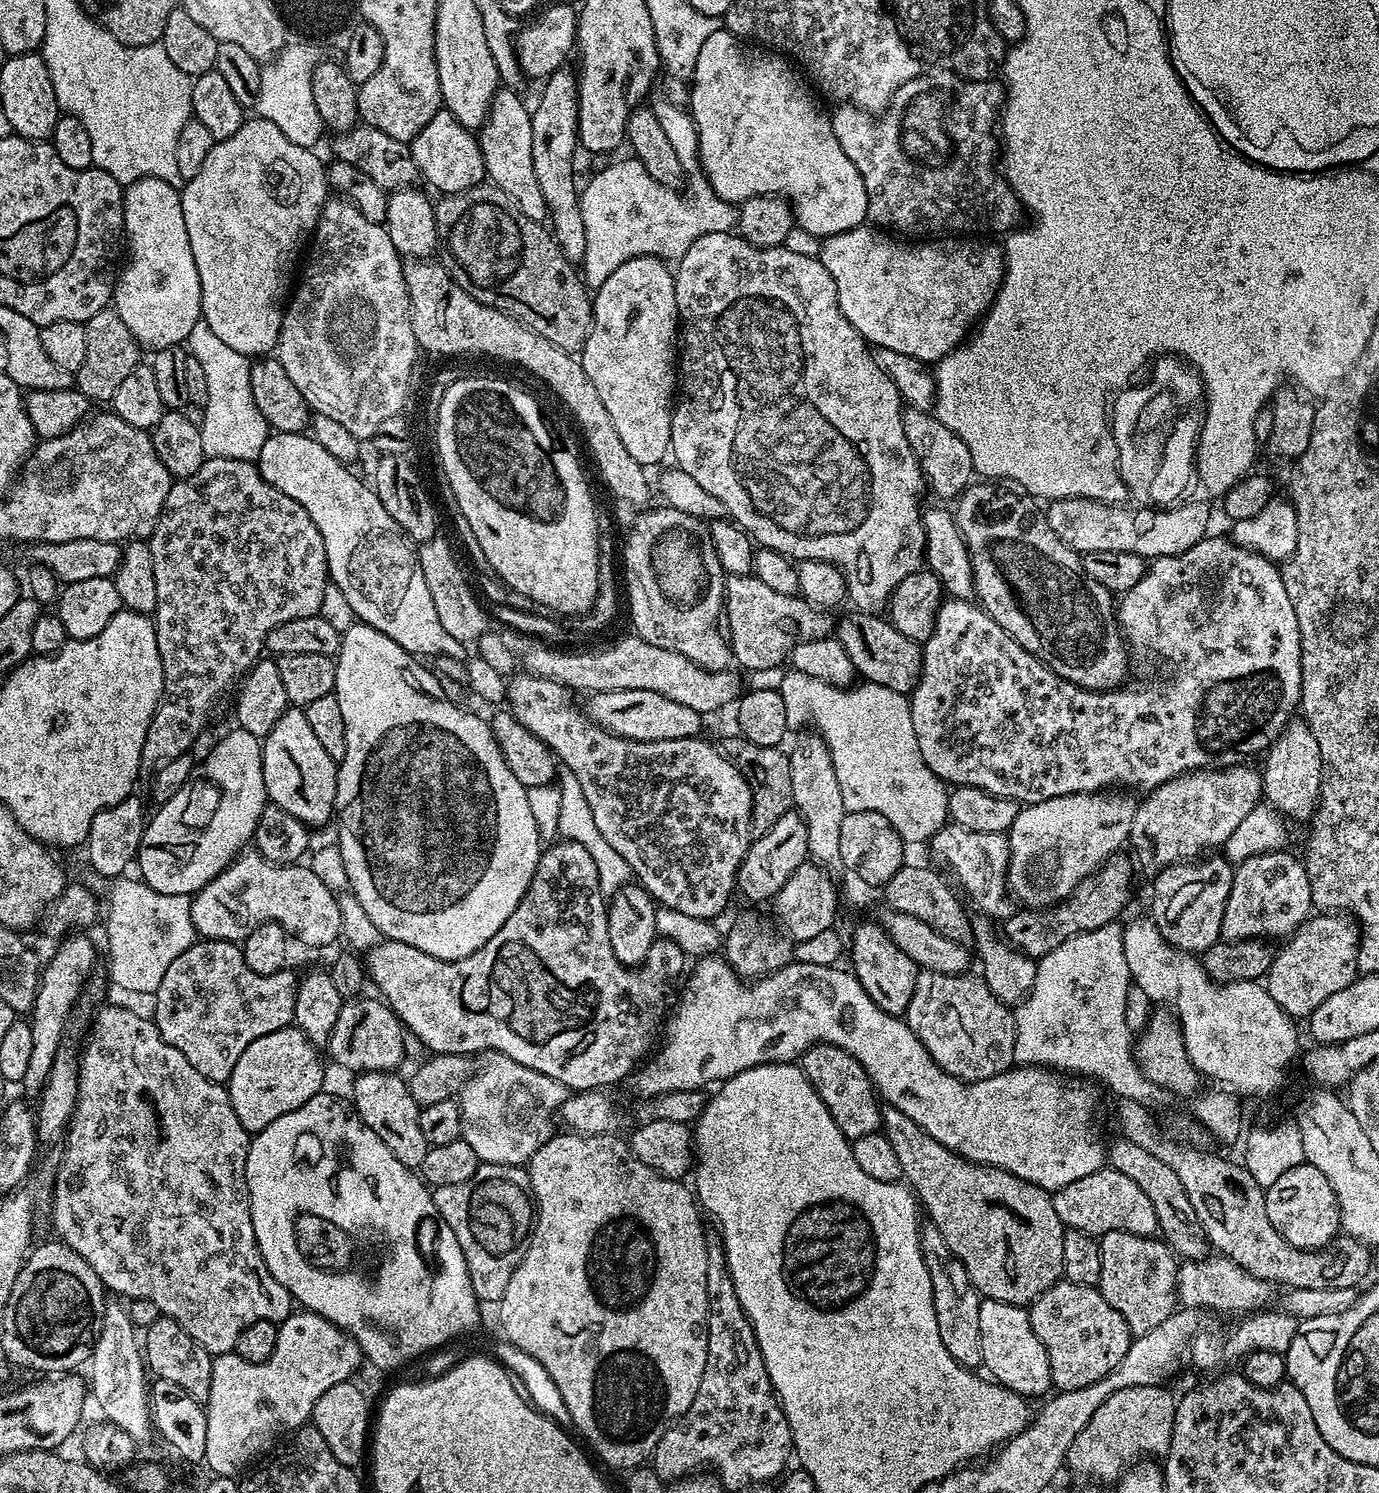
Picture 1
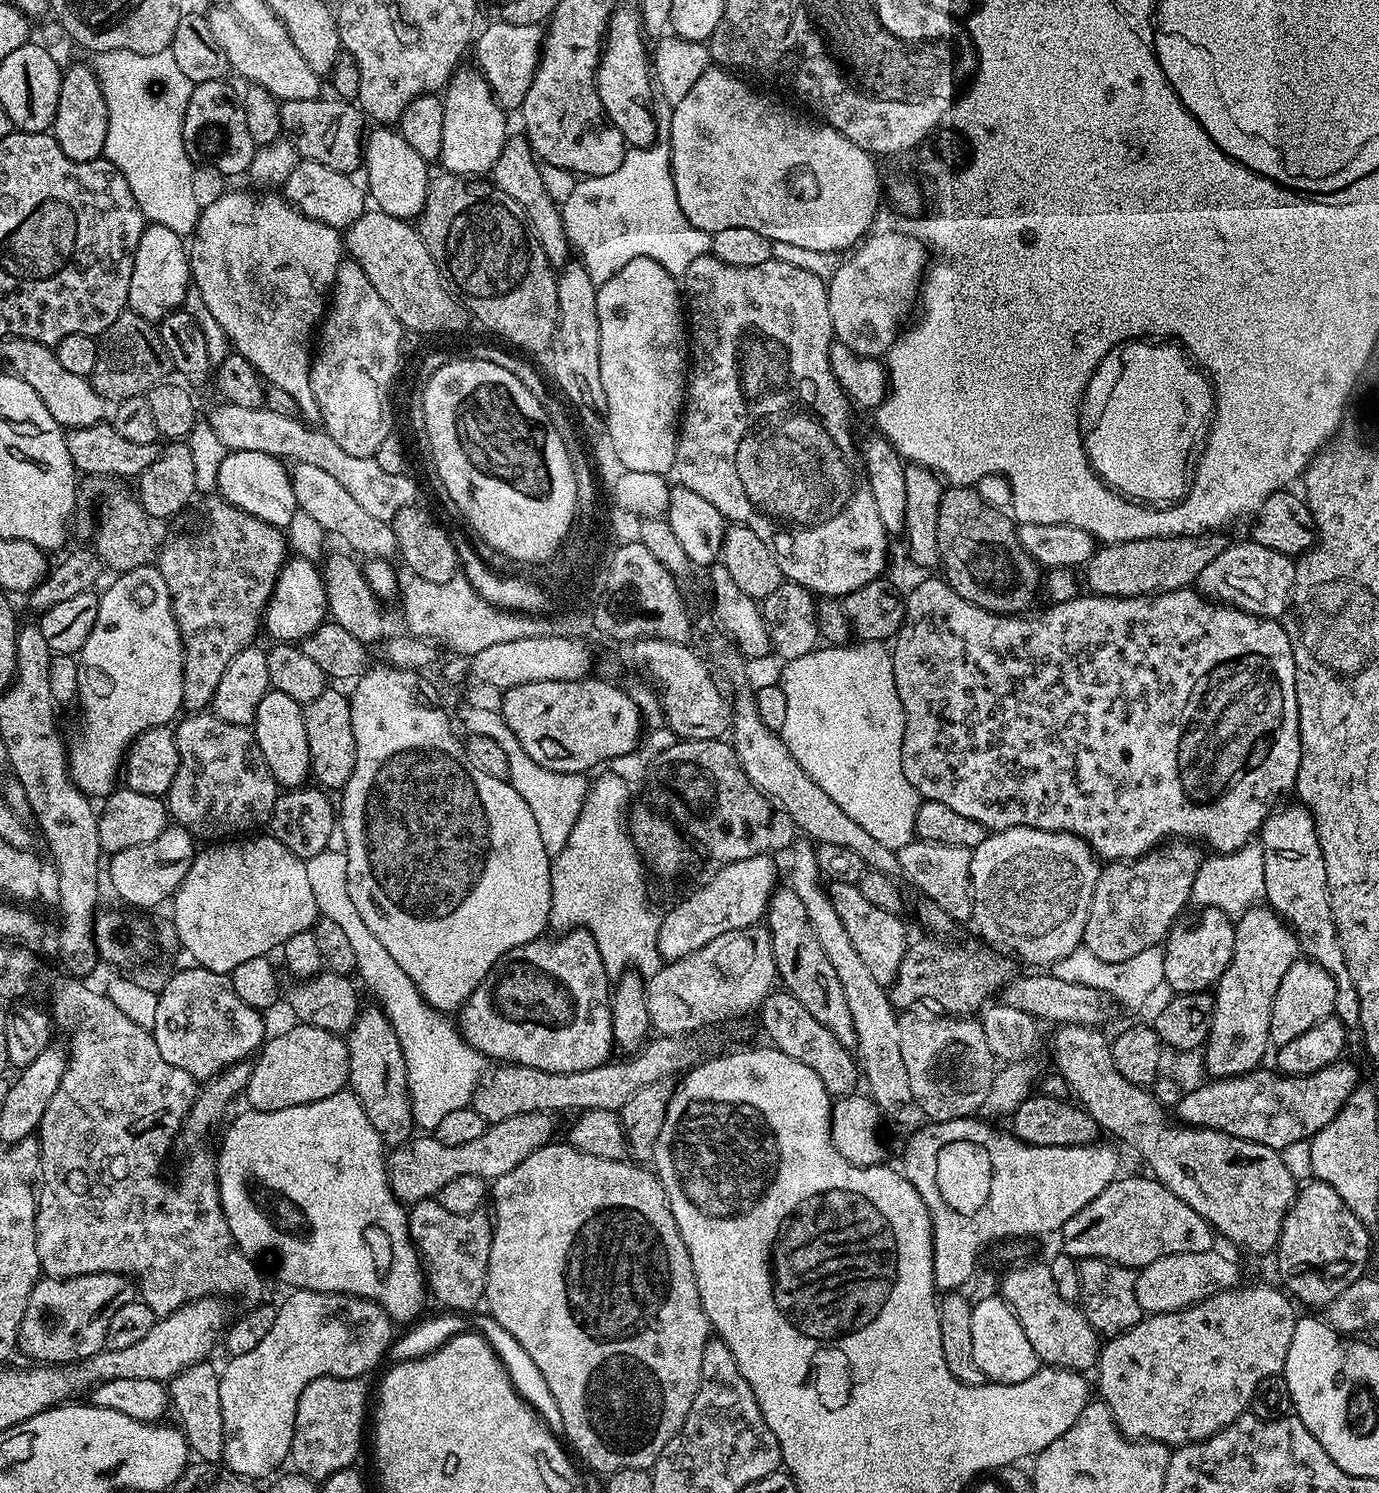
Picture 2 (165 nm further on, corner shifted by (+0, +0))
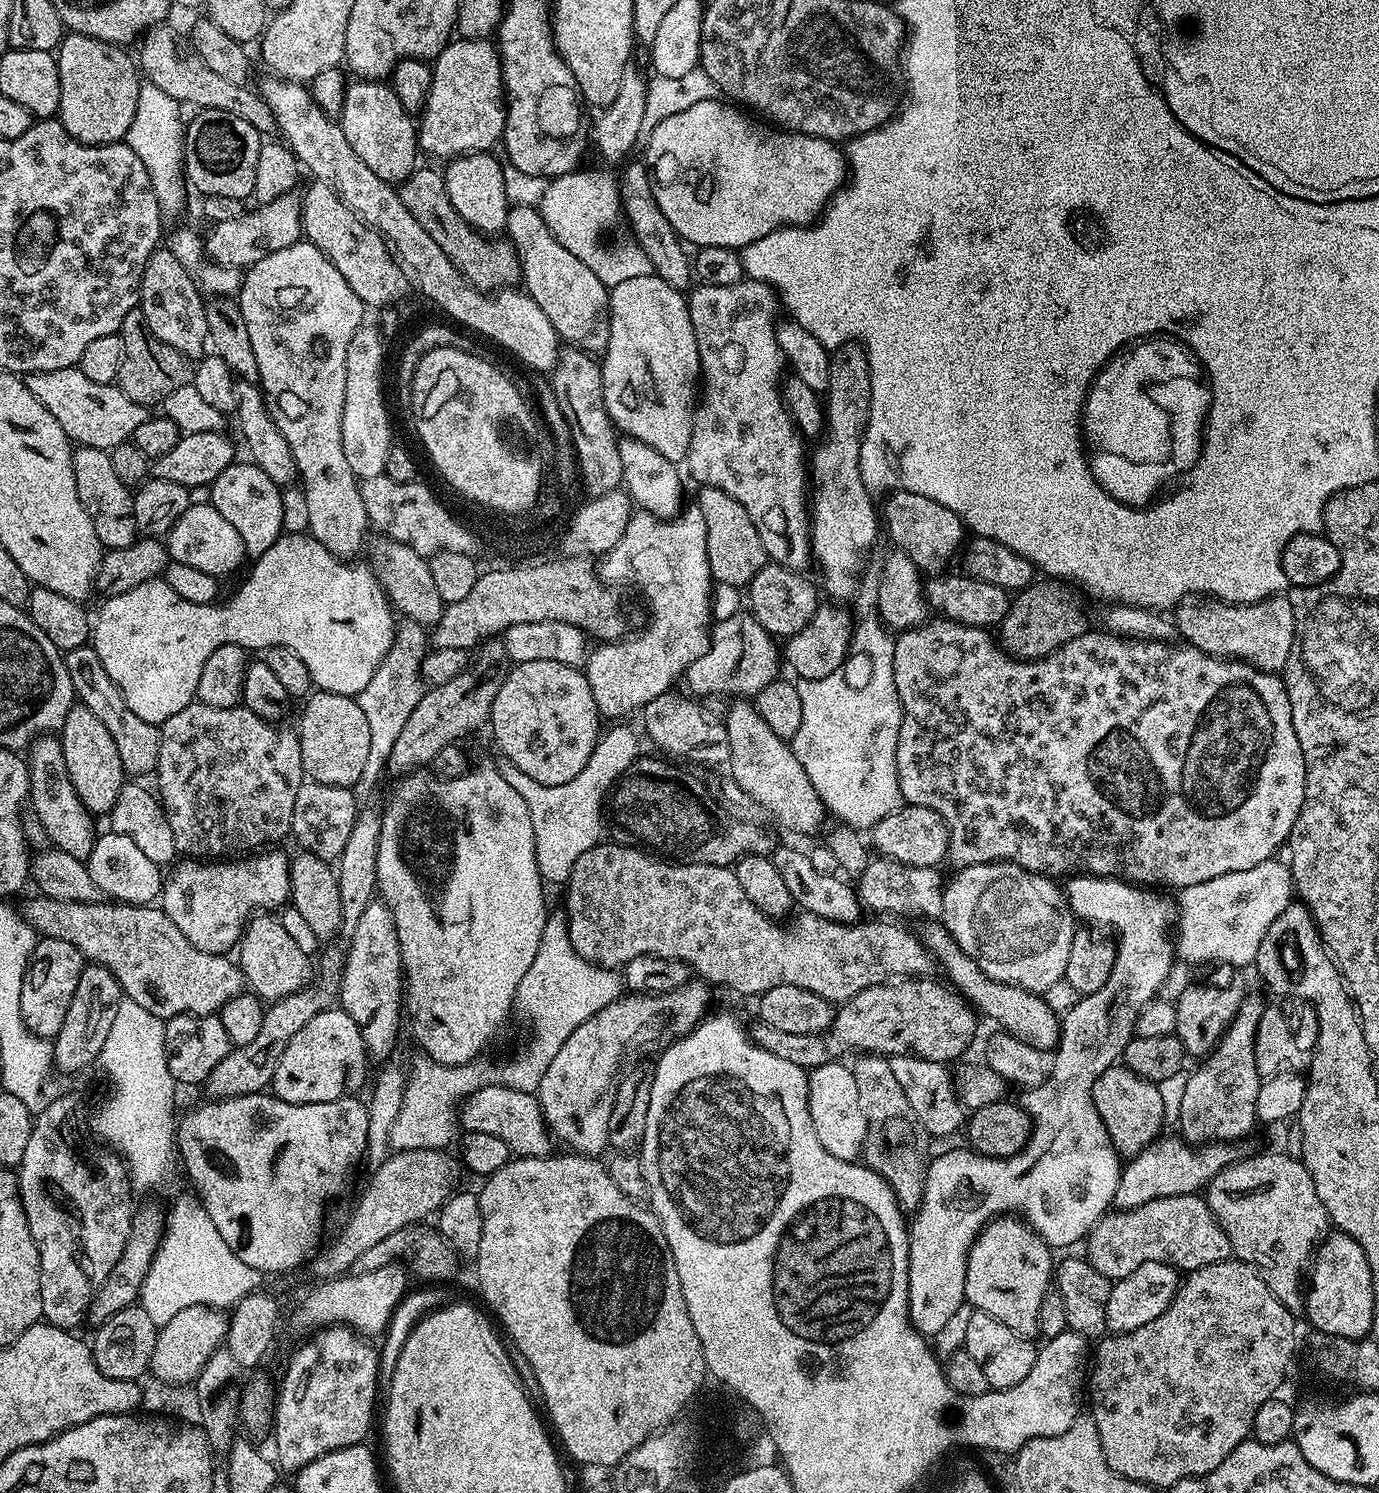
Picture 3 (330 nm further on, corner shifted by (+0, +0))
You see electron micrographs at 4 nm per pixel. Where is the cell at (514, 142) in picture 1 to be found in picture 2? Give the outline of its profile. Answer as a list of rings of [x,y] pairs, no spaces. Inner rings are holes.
[[[523,134],[509,135],[508,141],[502,146],[502,154],[498,154],[498,162],[494,162],[490,180],[497,188],[510,194],[510,198],[514,198],[514,202],[518,202],[518,206],[522,206],[528,227],[531,228],[536,241],[542,246],[548,263],[552,265],[553,269],[563,268],[570,259],[570,245],[564,225],[564,213],[561,205],[552,200],[550,194],[546,194],[546,185],[542,182],[540,164],[532,151],[532,145],[528,143],[527,136]]]

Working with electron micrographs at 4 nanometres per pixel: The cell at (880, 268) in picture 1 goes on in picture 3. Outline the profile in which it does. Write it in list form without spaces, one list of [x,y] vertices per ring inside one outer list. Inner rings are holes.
[[[849,342],[835,349],[829,362],[829,382],[826,391],[826,403],[823,414],[826,419],[826,431],[820,445],[810,452],[810,535],[812,537],[812,560],[820,567],[824,575],[823,591],[829,592],[836,602],[848,602],[857,595],[858,581],[865,571],[864,563],[876,544],[876,531],[881,531],[878,508],[872,505],[872,496],[868,493],[866,478],[860,473],[860,454],[864,443],[864,431],[868,429],[870,418],[870,374],[868,373],[868,355],[859,343]]]

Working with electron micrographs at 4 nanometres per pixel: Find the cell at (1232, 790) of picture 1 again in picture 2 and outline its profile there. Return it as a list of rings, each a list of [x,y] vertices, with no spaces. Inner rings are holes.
[[[1176,838],[1167,846],[1157,847],[1137,860],[1105,863],[1101,867],[1100,877],[1094,886],[1094,894],[1090,898],[1083,947],[1088,948],[1090,953],[1097,958],[1102,958],[1105,962],[1123,962],[1126,958],[1131,958],[1148,947],[1159,945],[1172,931],[1172,925],[1177,923],[1181,915],[1179,912],[1184,907],[1189,907],[1194,878],[1202,863],[1199,850],[1201,851],[1187,839]]]

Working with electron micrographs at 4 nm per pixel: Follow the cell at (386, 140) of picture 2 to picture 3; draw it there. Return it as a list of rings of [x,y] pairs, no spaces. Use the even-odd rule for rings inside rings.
[[[363,78],[349,83],[344,90],[344,102],[340,106],[338,123],[346,134],[346,142],[354,154],[378,174],[378,178],[389,182],[405,180],[418,167],[418,128],[413,117],[398,102],[395,92],[387,83]]]

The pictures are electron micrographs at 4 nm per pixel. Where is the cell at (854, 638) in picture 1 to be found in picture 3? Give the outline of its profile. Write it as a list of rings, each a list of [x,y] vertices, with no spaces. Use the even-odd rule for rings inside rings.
[[[769,562],[754,574],[754,578],[746,586],[746,604],[750,614],[774,638],[789,638],[798,634],[812,620],[820,605],[819,587],[806,576],[803,571],[787,568],[775,562]]]

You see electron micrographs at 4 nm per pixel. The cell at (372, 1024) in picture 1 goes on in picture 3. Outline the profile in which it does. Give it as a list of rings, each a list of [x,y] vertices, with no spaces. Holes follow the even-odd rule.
[[[256,914],[249,919],[244,926],[244,933],[240,935],[239,952],[238,963],[247,987],[265,1002],[281,1000],[299,992],[301,988],[309,987],[313,979],[313,957],[298,950],[294,938],[286,934],[286,926],[282,926],[282,922],[275,915]]]

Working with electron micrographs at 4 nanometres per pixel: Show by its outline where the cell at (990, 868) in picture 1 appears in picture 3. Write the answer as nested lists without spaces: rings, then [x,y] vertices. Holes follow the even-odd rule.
[[[877,857],[871,859],[856,882],[857,896],[861,903],[876,912],[890,914],[924,914],[927,919],[936,920],[942,915],[942,898],[944,897],[944,877],[935,867],[906,867],[897,860]]]

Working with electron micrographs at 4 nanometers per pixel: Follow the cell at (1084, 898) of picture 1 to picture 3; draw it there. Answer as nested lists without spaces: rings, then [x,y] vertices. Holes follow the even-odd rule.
[[[908,978],[903,982],[889,982],[862,990],[835,1009],[832,1024],[824,1032],[794,1034],[756,1022],[750,1028],[750,1039],[762,1050],[778,1054],[778,1058],[794,1062],[794,1066],[805,1070],[839,1061],[847,1052],[885,1058],[911,1053],[923,1060],[948,1064],[971,1046],[976,1036],[978,1016],[959,991],[943,988],[932,979]]]

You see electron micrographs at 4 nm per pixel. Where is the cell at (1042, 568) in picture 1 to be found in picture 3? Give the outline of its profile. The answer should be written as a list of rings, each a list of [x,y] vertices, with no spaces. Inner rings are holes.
[[[892,490],[884,508],[882,504],[882,524],[886,532],[888,528],[889,538],[896,543],[893,545],[905,552],[924,574],[943,573],[948,559],[961,551],[966,540],[964,523],[954,510],[946,510],[946,506],[934,502],[934,498],[926,498],[917,492]]]

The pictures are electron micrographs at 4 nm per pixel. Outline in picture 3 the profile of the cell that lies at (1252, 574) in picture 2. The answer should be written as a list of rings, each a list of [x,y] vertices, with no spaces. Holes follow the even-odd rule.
[[[1287,595],[1269,596],[1267,600],[1260,600],[1256,604],[1225,604],[1223,602],[1184,602],[1175,609],[1174,621],[1179,635],[1191,647],[1205,652],[1207,656],[1238,660],[1246,664],[1253,664],[1263,672],[1273,674],[1287,669],[1288,659],[1292,653],[1292,644],[1296,640],[1296,623],[1294,610]]]

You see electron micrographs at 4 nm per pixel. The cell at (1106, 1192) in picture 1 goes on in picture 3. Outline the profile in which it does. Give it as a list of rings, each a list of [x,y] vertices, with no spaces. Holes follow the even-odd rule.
[[[1196,1194],[1158,1198],[1154,1202],[1146,1202],[1146,1206],[1138,1206],[1134,1210],[1125,1212],[1109,1211],[1088,1233],[1087,1244],[1088,1263],[1094,1266],[1094,1270],[1098,1270],[1098,1274],[1102,1274],[1113,1282],[1126,1278],[1126,1274],[1134,1274],[1134,1270],[1138,1270],[1138,1266],[1146,1262],[1162,1262],[1177,1270],[1191,1270],[1217,1264],[1232,1256],[1230,1238],[1222,1230],[1222,1226],[1214,1218],[1212,1211],[1208,1209],[1207,1199]]]

